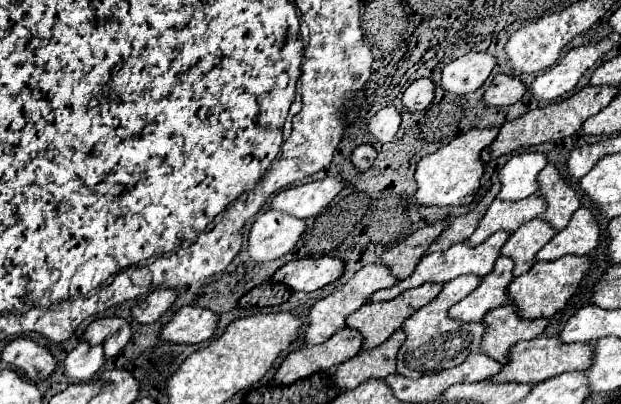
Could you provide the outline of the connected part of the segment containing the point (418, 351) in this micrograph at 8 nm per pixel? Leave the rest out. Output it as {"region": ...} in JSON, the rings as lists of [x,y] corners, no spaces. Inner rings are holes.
{"region":[[[462,275],[462,277],[456,277],[444,283],[442,293],[432,303],[418,309],[404,323],[402,329],[406,331],[406,341],[398,351],[398,373],[400,375],[414,377],[414,379],[422,375],[434,375],[444,369],[460,365],[472,353],[480,353],[480,341],[482,341],[482,333],[486,331],[486,323],[484,321],[464,323],[464,321],[454,321],[448,317],[448,309],[456,305],[458,301],[462,301],[462,297],[472,293],[480,283],[482,283],[482,277],[472,277],[472,275]],[[468,333],[470,333],[470,339],[466,339]],[[470,343],[476,347],[468,349]]]}

